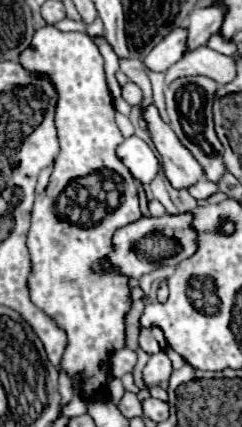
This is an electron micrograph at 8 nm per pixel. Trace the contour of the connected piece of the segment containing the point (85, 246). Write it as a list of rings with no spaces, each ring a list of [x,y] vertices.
[[[45,25],[37,29],[31,47],[23,51],[19,61],[35,75],[49,75],[59,91],[55,125],[59,131],[61,151],[55,159],[51,181],[47,189],[37,195],[31,211],[31,229],[27,235],[27,249],[31,253],[29,295],[31,301],[67,333],[67,347],[59,371],[79,383],[83,399],[91,401],[101,399],[103,395],[109,397],[109,357],[125,347],[125,317],[131,309],[131,289],[127,275],[121,275],[119,271],[111,273],[113,269],[109,269],[105,261],[113,251],[115,231],[135,223],[141,217],[141,211],[135,179],[115,157],[115,147],[123,141],[123,135],[113,119],[115,107],[105,83],[103,57],[87,33],[61,33],[53,25]]]

